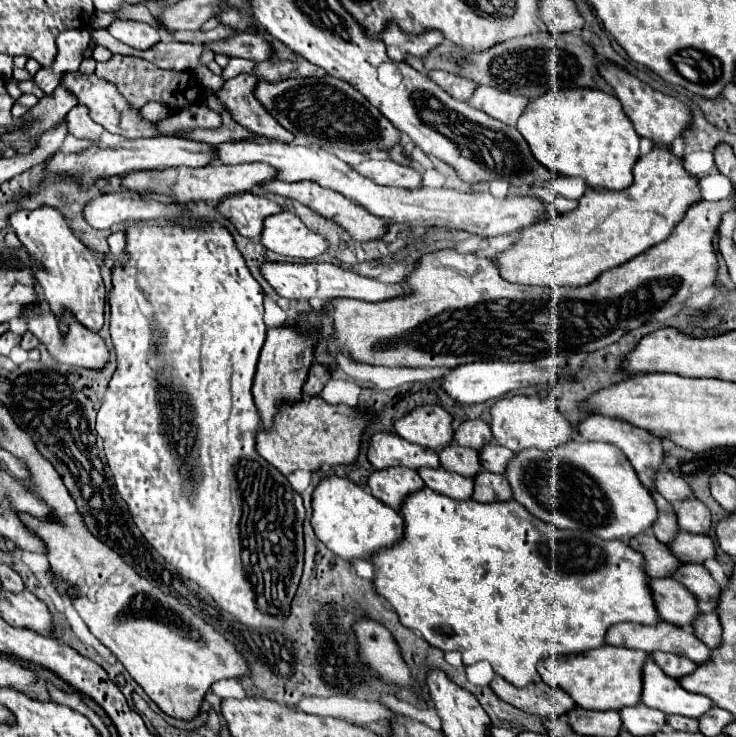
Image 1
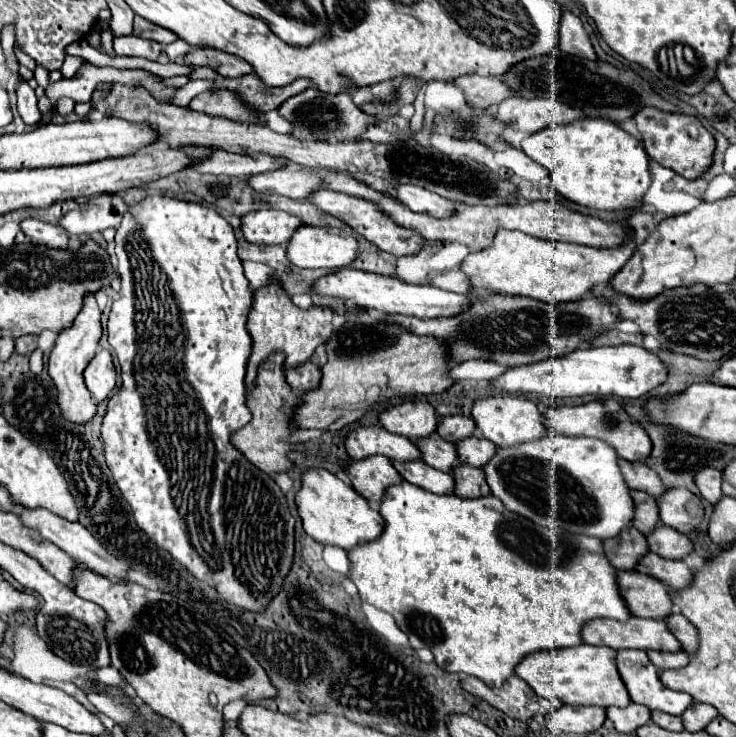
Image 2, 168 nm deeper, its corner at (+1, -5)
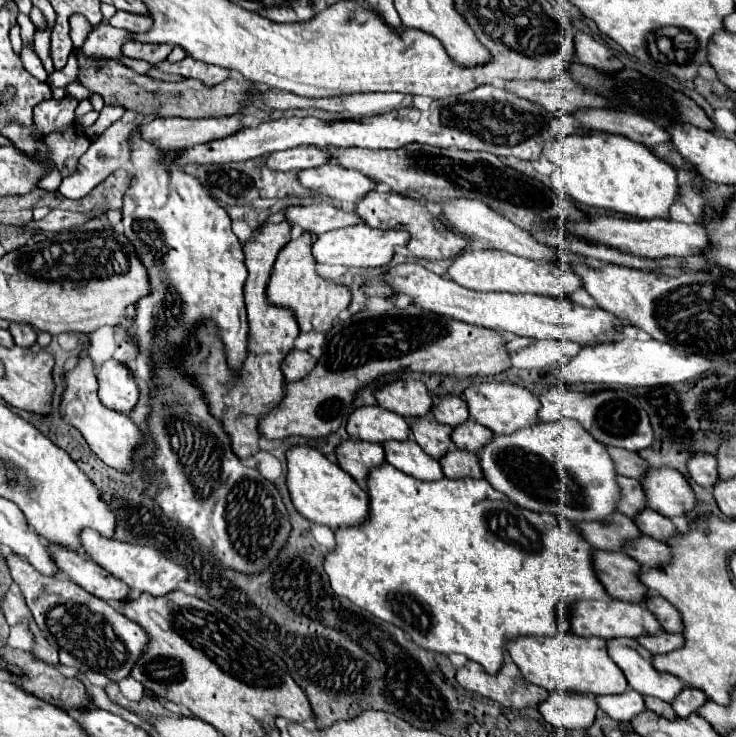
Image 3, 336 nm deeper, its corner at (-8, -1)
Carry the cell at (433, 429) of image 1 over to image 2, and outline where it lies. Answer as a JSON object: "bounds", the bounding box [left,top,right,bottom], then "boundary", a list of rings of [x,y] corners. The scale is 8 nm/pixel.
{"bounds":[379,400,437,442],"boundary":[[[425,400],[403,402],[399,406],[389,408],[379,414],[379,422],[385,430],[393,434],[401,434],[413,442],[421,438],[429,438],[437,430],[437,412]]]}

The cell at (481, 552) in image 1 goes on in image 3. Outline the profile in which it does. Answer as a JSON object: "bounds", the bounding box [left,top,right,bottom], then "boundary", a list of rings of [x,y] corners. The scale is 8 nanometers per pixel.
{"bounds":[324,462,610,674],"boundary":[[[384,462],[384,464],[370,470],[368,480],[366,480],[366,492],[370,498],[368,518],[360,526],[344,526],[344,528],[334,530],[336,548],[324,554],[324,572],[330,578],[330,586],[332,586],[334,594],[348,598],[352,604],[374,614],[376,618],[380,618],[384,622],[390,622],[390,624],[402,628],[404,632],[408,632],[412,636],[414,642],[418,642],[426,650],[440,652],[440,654],[454,654],[454,652],[464,654],[466,658],[478,662],[488,674],[496,674],[504,662],[504,656],[506,656],[504,646],[510,638],[516,638],[516,636],[554,636],[560,632],[558,630],[558,624],[560,624],[558,606],[562,602],[566,602],[566,600],[576,602],[580,598],[610,600],[608,592],[604,590],[604,586],[600,584],[600,580],[596,578],[596,574],[592,570],[592,546],[576,532],[576,528],[572,528],[568,524],[556,524],[556,526],[546,524],[536,512],[524,510],[524,508],[508,502],[508,498],[504,494],[500,494],[498,490],[494,490],[492,486],[488,486],[488,482],[484,482],[484,478],[476,478],[476,480],[474,478],[458,478],[458,480],[440,478],[434,482],[422,482],[414,476],[408,476],[408,474],[396,470],[388,462]]]}

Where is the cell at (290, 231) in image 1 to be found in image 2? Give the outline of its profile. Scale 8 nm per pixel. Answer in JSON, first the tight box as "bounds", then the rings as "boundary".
{"bounds":[287,226,357,268],"boundary":[[[299,226],[287,242],[287,260],[299,268],[341,268],[357,256],[357,238],[337,228]]]}

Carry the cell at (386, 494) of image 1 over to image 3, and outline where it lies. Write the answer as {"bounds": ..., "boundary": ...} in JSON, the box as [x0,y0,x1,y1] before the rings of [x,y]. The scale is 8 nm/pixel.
{"bounds":[336,438,384,486],"boundary":[[[348,438],[336,448],[336,460],[344,472],[348,472],[360,486],[364,486],[368,470],[384,462],[384,452],[380,444]]]}

